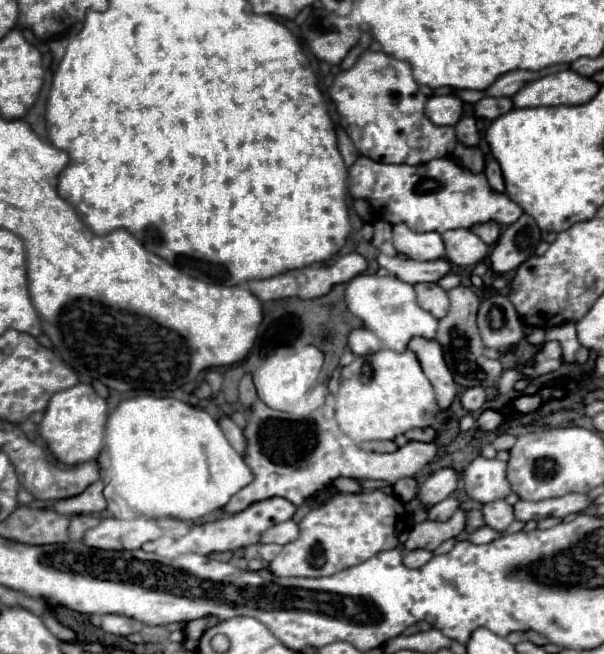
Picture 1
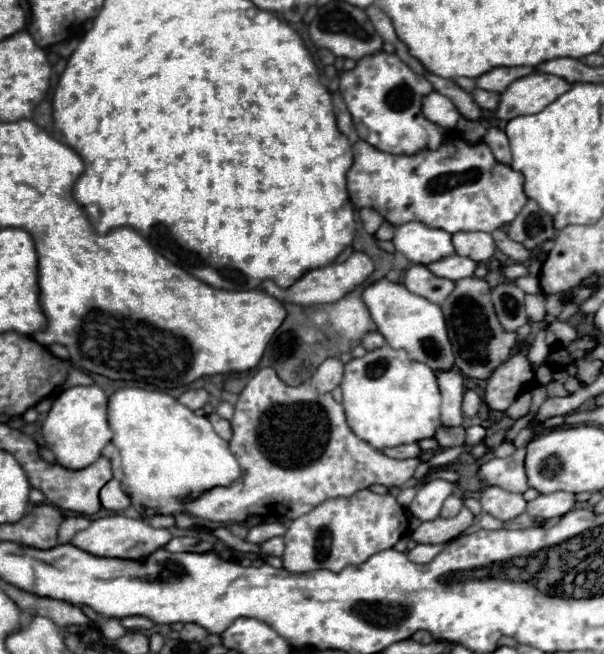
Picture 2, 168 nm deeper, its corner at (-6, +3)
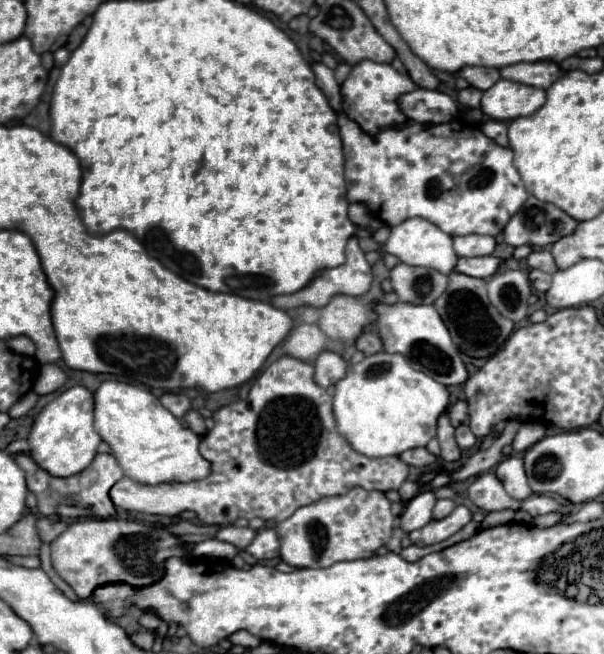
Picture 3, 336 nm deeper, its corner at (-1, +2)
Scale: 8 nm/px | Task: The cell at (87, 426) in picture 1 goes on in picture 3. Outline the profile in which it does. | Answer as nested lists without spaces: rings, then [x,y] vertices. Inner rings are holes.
[[[81,385],[69,387],[59,393],[41,409],[27,441],[31,459],[41,469],[47,469],[47,473],[51,473],[53,477],[71,477],[83,471],[97,455],[97,447],[101,443],[99,433],[95,433],[93,429],[93,393]]]

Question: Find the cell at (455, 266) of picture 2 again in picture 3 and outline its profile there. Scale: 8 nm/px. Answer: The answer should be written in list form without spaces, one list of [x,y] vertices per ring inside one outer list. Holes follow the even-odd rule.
[[[487,255],[487,257],[471,257],[471,259],[459,259],[455,271],[459,273],[467,273],[471,277],[479,277],[479,279],[489,279],[491,275],[495,275],[499,271],[499,267],[503,265],[505,259],[501,257],[493,257],[493,255]]]

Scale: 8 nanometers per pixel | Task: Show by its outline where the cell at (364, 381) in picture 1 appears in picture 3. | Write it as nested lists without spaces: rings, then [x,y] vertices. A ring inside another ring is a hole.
[[[375,353],[365,357],[357,365],[347,367],[347,375],[335,385],[333,395],[333,415],[339,435],[355,449],[367,457],[387,457],[399,455],[407,449],[425,447],[437,433],[437,419],[449,407],[449,391],[435,379],[419,373],[407,365],[407,361],[397,353]]]

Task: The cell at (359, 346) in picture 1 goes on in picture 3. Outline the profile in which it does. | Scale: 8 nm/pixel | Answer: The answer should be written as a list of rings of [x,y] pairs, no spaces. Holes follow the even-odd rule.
[[[369,331],[369,333],[363,333],[359,339],[357,339],[357,349],[363,351],[365,355],[375,355],[379,351],[383,351],[383,345],[381,345],[381,339],[375,331]]]

